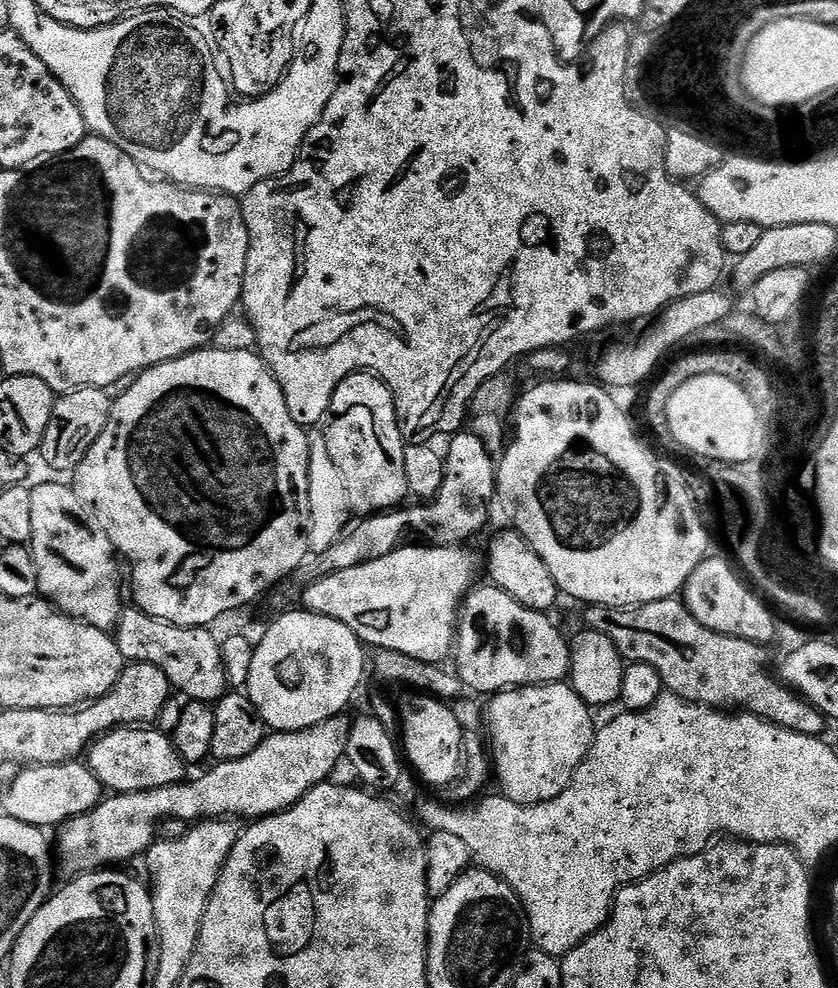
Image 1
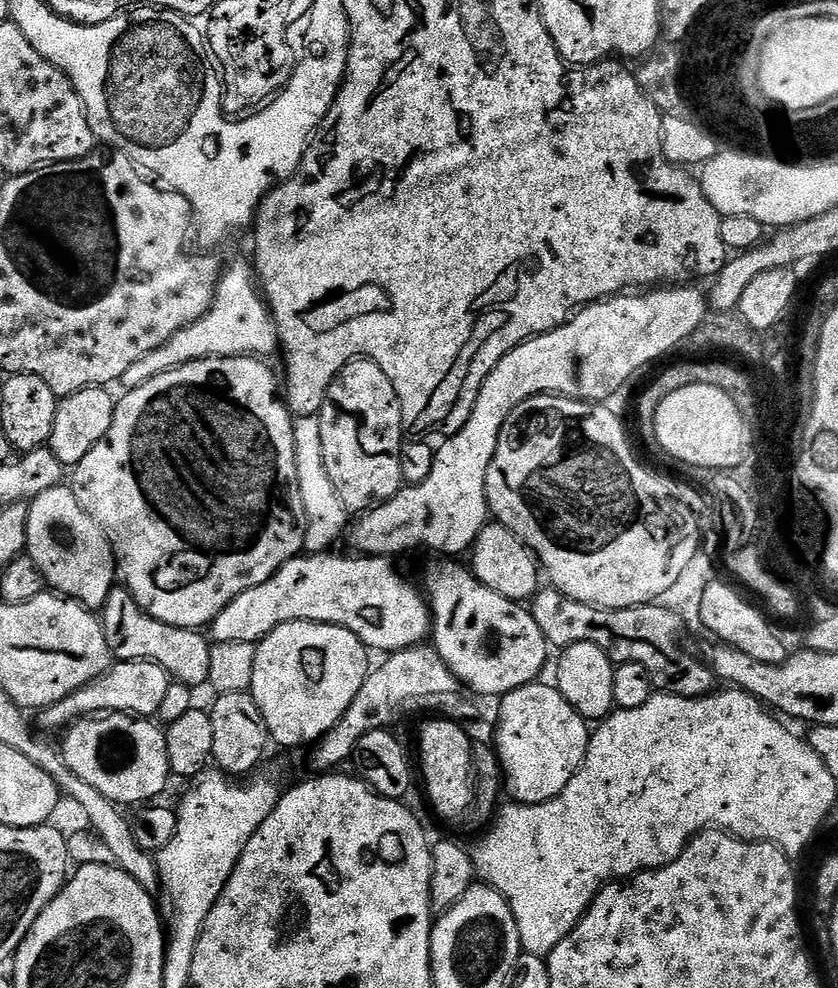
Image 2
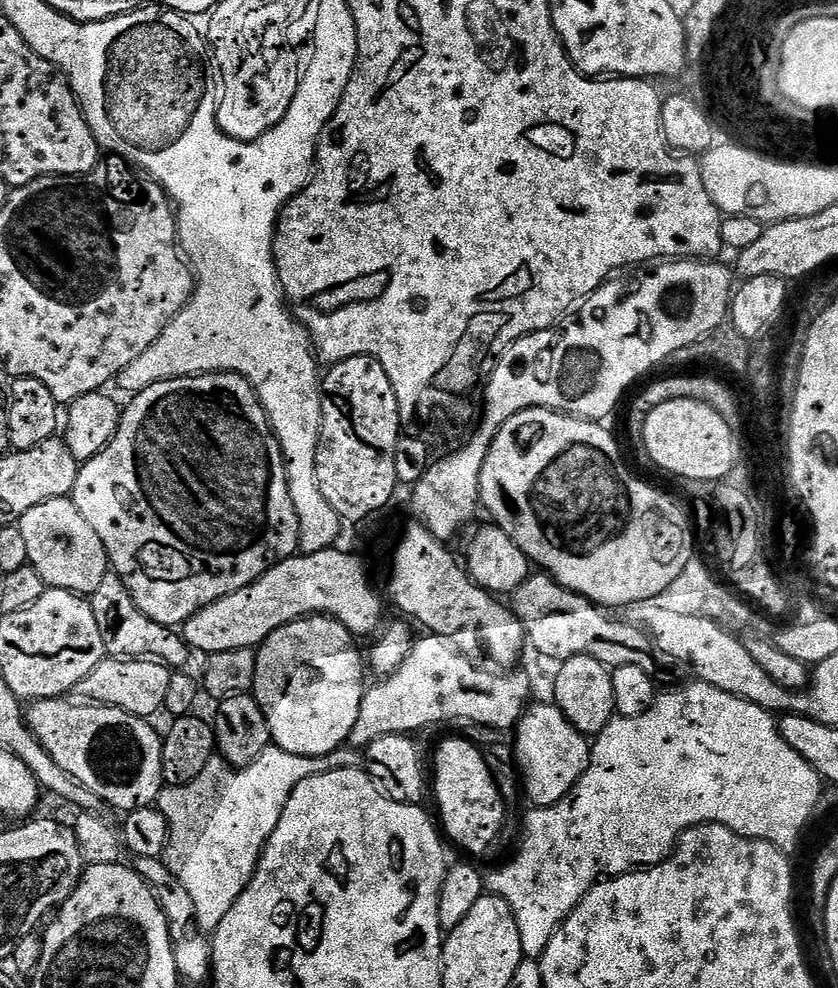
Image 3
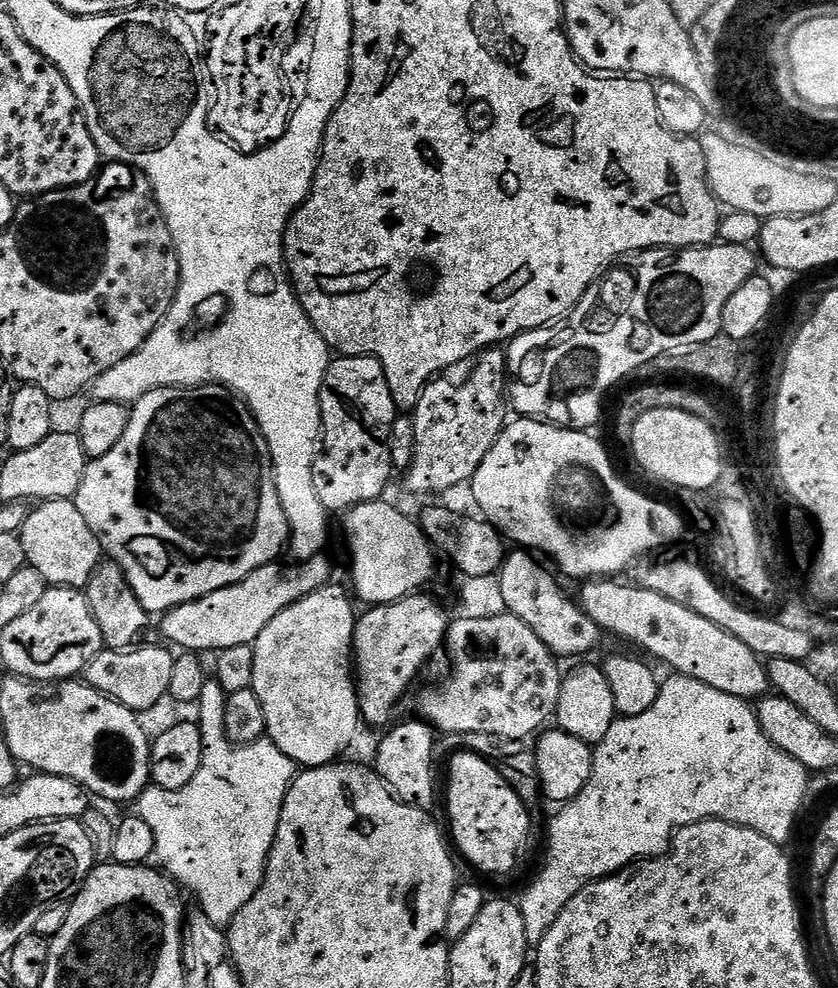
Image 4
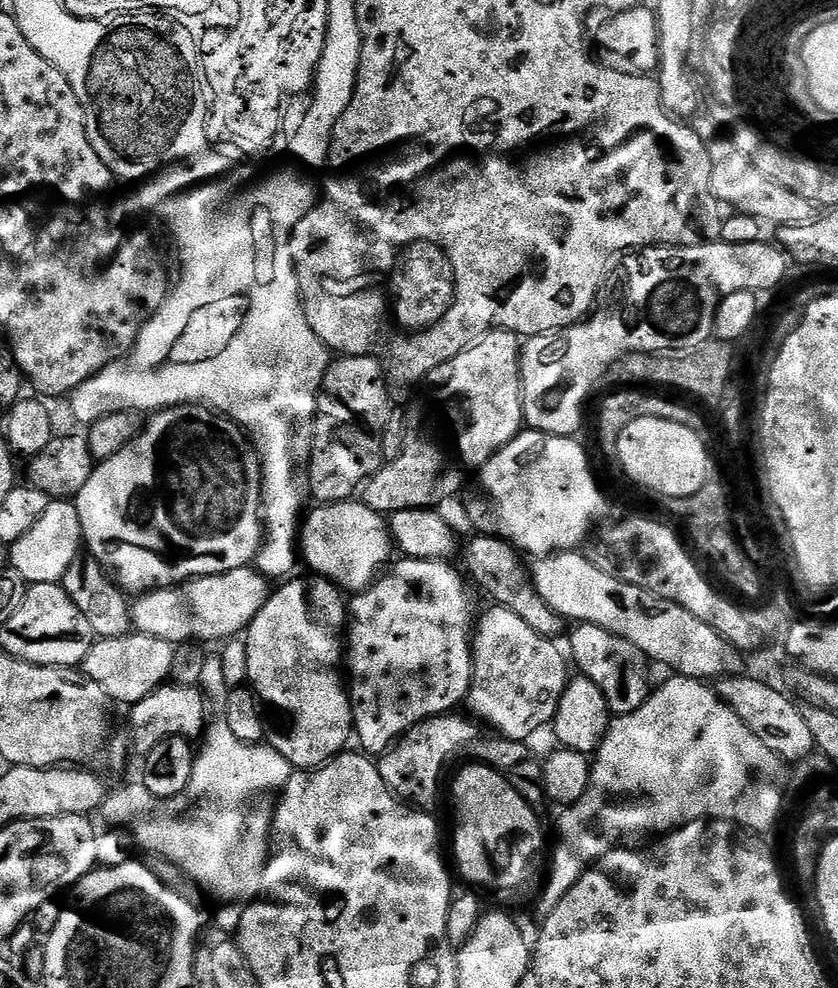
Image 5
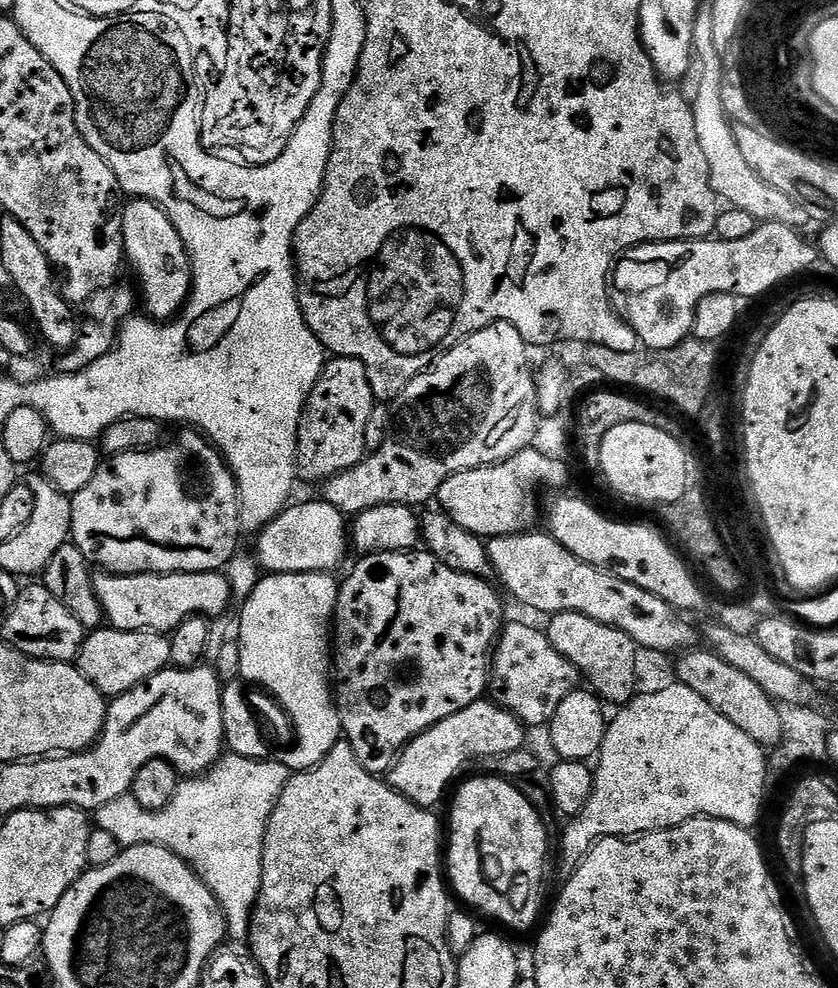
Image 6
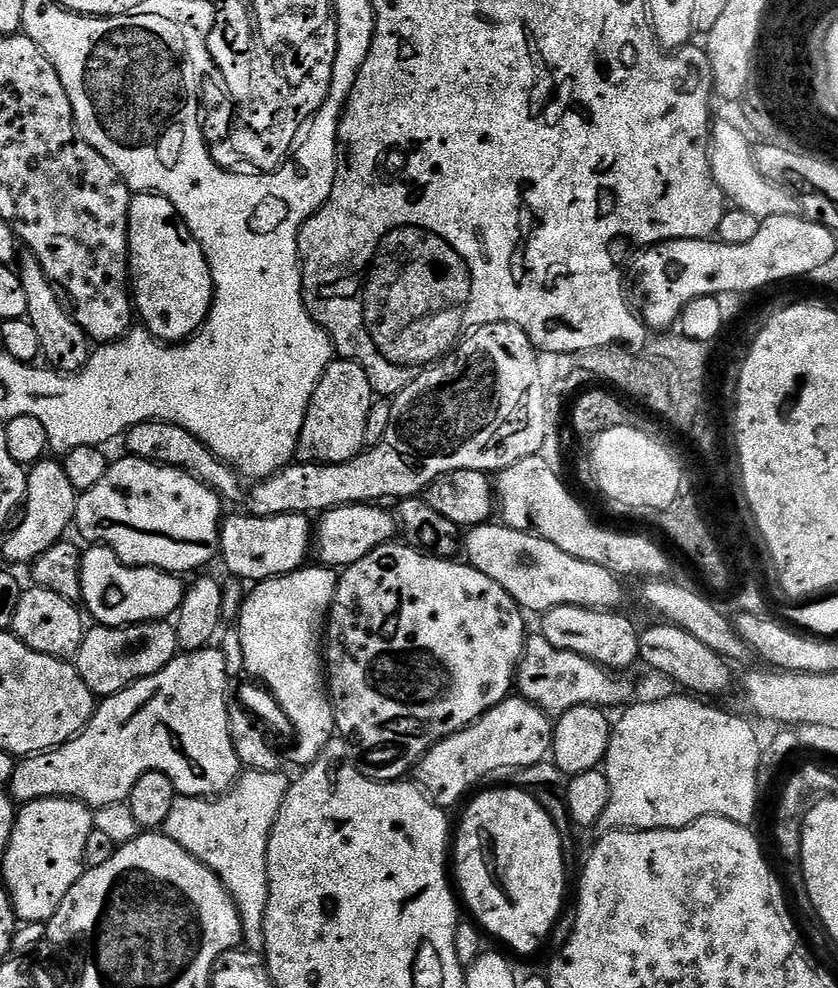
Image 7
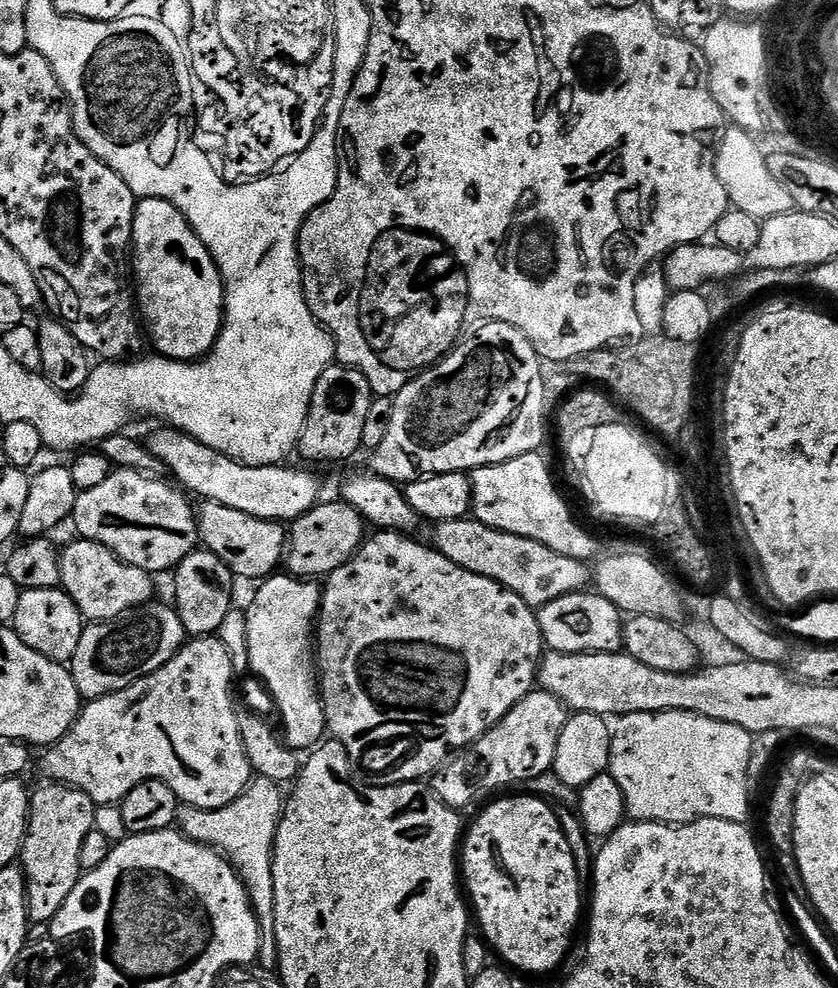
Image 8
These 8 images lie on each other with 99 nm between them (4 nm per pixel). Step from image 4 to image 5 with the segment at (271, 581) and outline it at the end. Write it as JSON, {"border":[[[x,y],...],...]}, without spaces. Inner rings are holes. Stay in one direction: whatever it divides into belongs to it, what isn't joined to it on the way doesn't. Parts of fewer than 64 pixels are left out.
{"border":[[[249,566],[217,576],[203,576],[175,588],[157,588],[155,592],[143,593],[137,599],[140,601],[131,605],[132,628],[141,636],[162,638],[173,646],[204,640],[227,642],[247,630],[268,603],[268,584],[269,577]]]}

